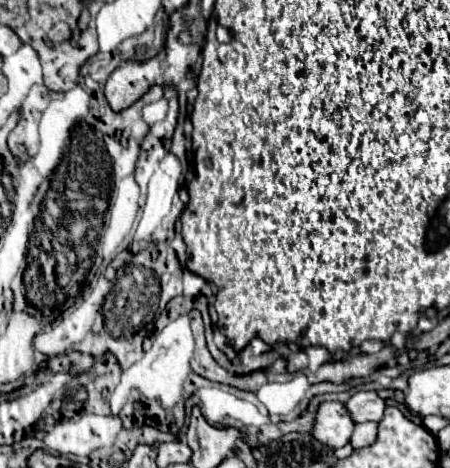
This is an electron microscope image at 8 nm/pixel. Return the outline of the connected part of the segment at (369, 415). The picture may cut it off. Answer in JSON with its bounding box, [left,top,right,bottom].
[345,391,385,423]

